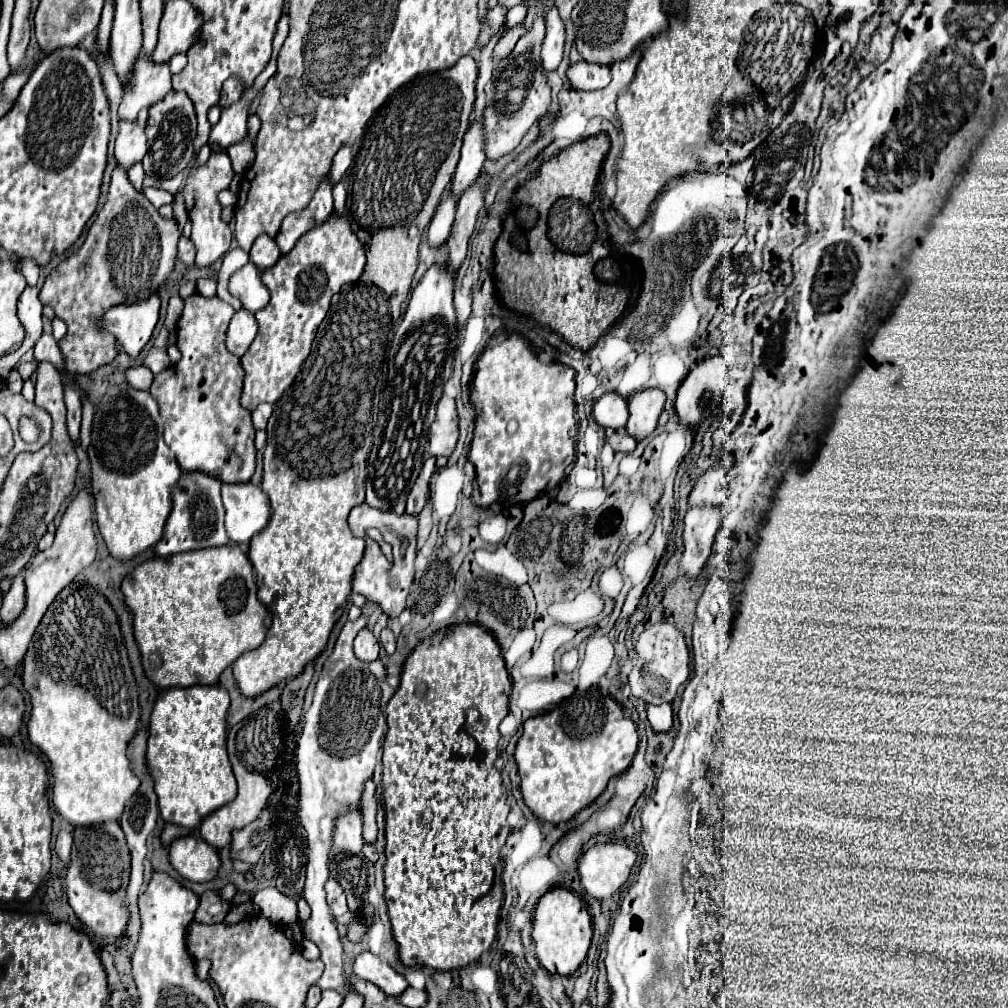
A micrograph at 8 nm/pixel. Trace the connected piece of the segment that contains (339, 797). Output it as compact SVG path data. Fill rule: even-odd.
M360 616L356 622L346 622L332 654L324 662L320 680L314 690L314 702L304 714L304 726L298 740L298 806L296 824L306 832L308 844L308 866L306 866L306 888L304 898L312 908L312 916L306 922L304 936L320 948L320 960L326 964L324 974L318 978L316 986L322 990L332 988L342 992L346 986L344 978L344 958L342 942L326 904L324 882L328 880L328 852L332 846L332 826L340 810L356 806L362 796L364 782L372 778L374 766L378 762L378 750L382 748L386 734L386 704L394 690L386 682L386 668L382 660L362 662L354 656L352 640L366 628L368 616Z

